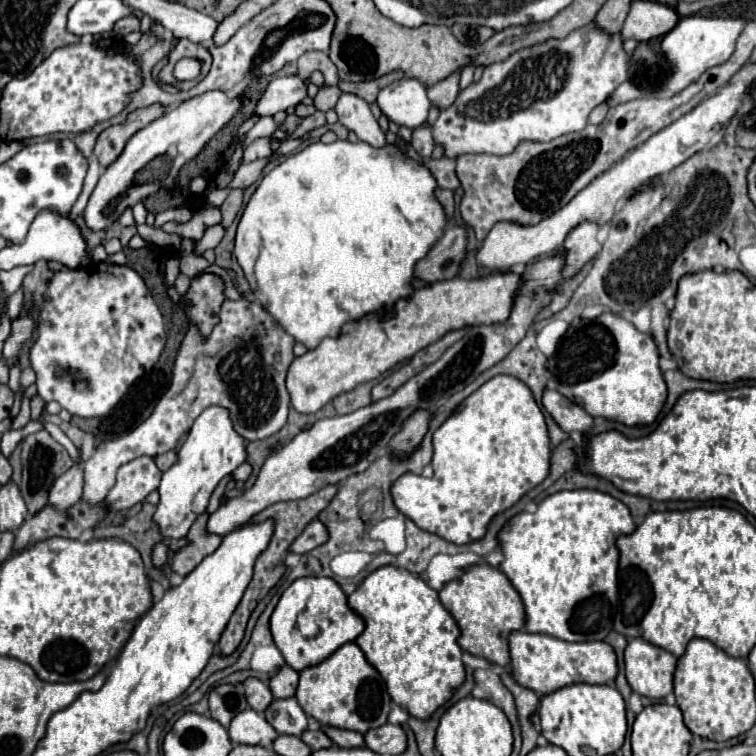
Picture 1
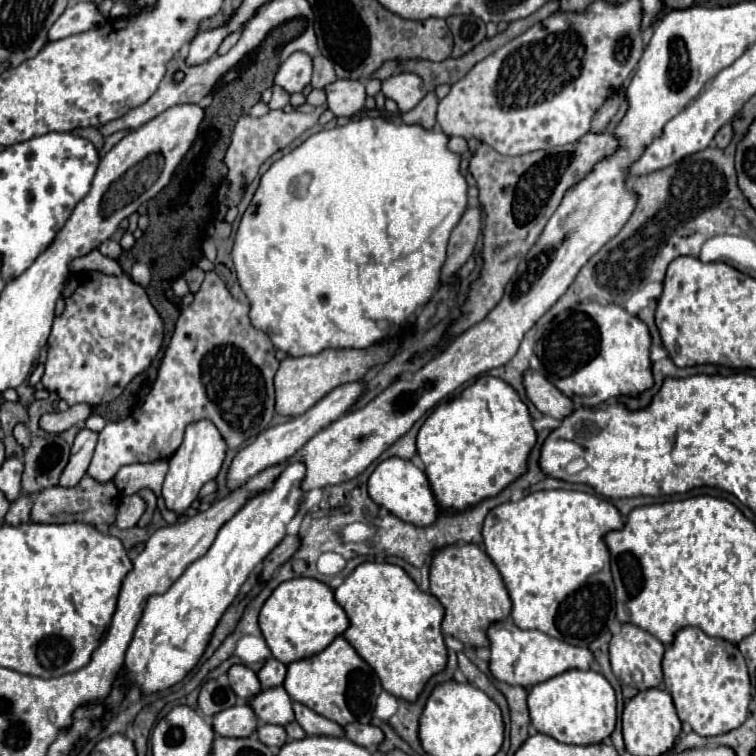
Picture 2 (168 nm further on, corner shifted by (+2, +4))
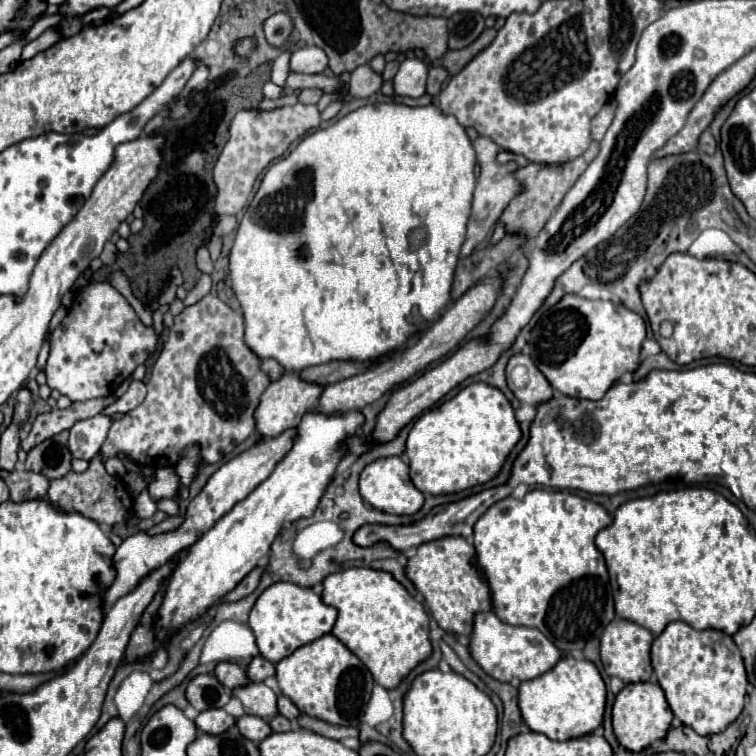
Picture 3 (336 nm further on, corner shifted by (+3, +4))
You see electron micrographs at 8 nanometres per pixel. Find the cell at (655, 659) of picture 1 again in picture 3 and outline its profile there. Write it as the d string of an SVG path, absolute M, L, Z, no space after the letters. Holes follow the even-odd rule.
M615 618L603 632L601 636L601 662L603 668L609 676L617 676L621 678L625 684L635 684L635 682L647 682L653 674L653 666L651 666L651 644L653 644L655 636L639 626L633 624L629 620L623 618Z

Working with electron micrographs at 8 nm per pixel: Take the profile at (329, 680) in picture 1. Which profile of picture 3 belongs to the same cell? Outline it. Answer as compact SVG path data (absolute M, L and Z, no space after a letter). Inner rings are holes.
M333 634L301 646L291 656L277 664L277 682L281 692L295 702L295 706L313 718L339 726L359 726L373 690L373 676L361 660Z

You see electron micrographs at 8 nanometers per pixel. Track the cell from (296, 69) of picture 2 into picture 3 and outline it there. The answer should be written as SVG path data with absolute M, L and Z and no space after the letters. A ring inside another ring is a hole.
M303 46L297 48L291 54L289 62L289 72L299 72L299 74L319 74L327 66L327 56L321 52L317 46Z

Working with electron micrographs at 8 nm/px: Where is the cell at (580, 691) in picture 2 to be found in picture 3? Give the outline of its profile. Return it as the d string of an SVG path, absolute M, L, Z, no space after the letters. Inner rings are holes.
M565 656L553 670L519 686L519 708L525 724L551 740L571 740L591 734L603 724L605 704L607 688L595 664L571 656Z

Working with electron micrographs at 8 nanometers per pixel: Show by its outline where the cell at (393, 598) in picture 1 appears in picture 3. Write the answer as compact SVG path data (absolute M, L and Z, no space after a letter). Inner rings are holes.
M349 568L335 572L325 578L325 590L321 594L325 604L331 604L339 610L337 622L333 626L333 636L337 636L373 674L373 680L383 688L391 690L397 688L413 668L417 668L423 660L427 660L433 652L431 638L429 638L429 614L425 612L423 604L417 602L401 582L393 578L393 574L373 568Z

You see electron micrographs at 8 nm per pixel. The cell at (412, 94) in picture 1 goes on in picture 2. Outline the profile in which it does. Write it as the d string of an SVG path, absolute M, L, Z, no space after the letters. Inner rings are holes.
M400 72L382 82L382 92L398 104L400 112L408 112L426 96L426 86L418 74Z

